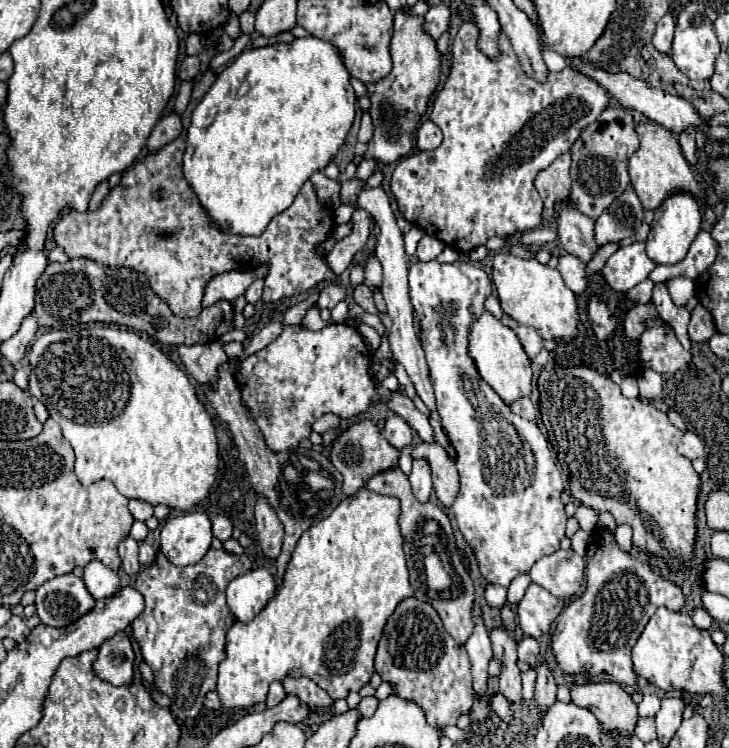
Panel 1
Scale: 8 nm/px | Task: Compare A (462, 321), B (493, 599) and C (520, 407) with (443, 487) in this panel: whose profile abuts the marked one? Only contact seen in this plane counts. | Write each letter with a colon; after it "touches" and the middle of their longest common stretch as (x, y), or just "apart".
A: touches (459, 484)
B: apart
C: apart

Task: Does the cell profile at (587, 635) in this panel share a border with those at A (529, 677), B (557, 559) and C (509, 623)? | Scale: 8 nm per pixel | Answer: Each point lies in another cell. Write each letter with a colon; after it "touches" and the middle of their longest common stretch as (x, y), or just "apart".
A: apart
B: touches (583, 584)
C: apart

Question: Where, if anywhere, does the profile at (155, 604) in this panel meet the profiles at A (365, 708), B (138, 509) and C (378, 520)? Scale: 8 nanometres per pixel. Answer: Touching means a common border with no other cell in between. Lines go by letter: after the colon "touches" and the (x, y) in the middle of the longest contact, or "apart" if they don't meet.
A: apart
B: apart
C: touches (224, 654)

